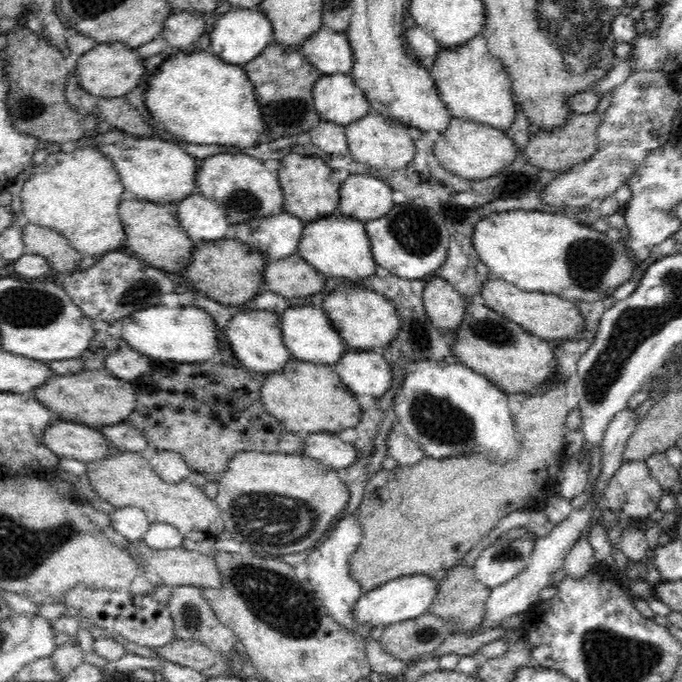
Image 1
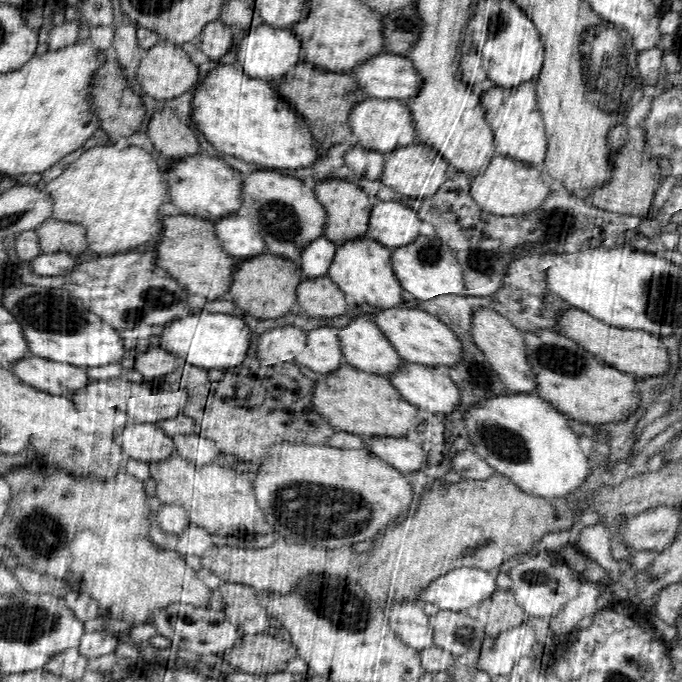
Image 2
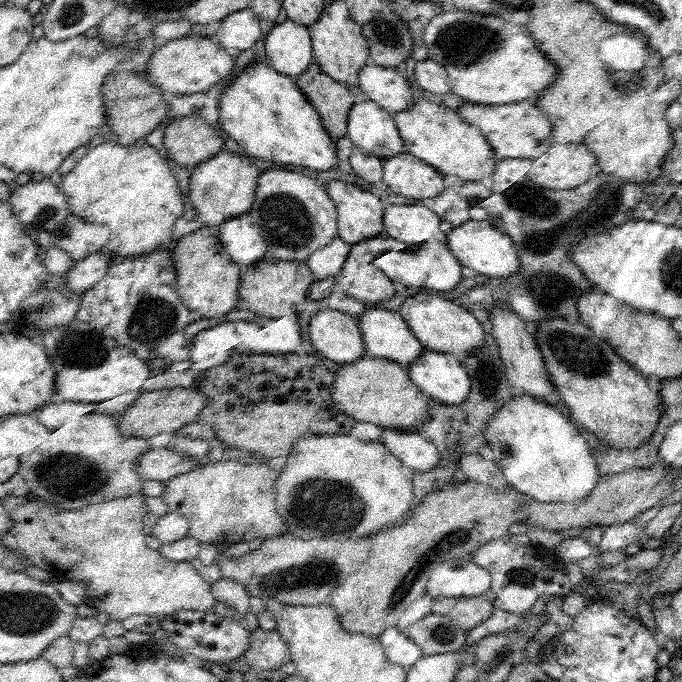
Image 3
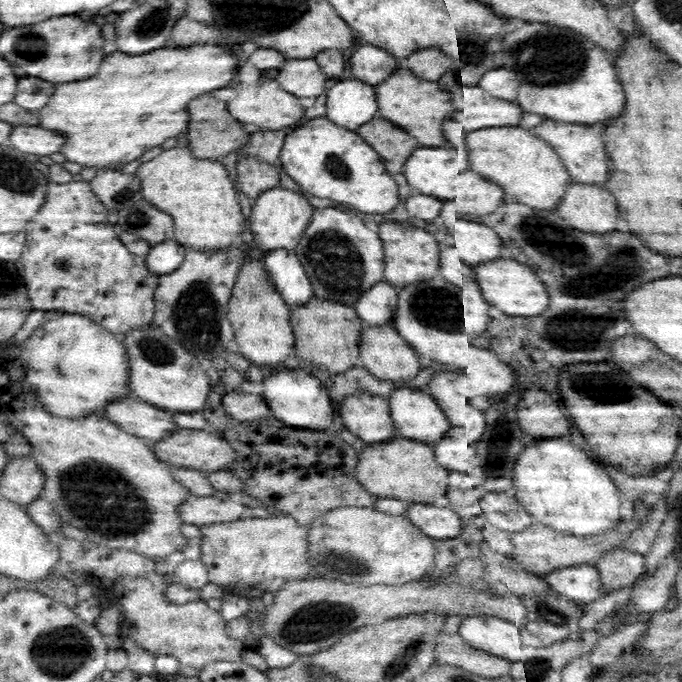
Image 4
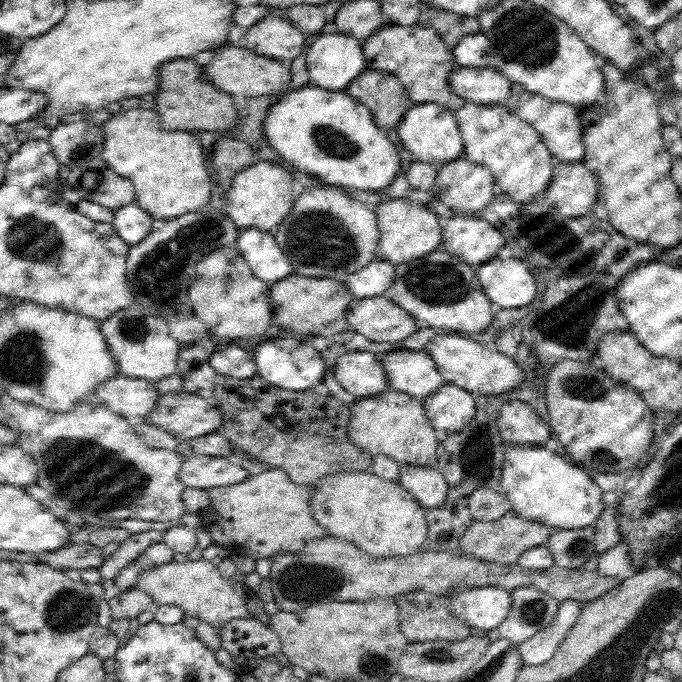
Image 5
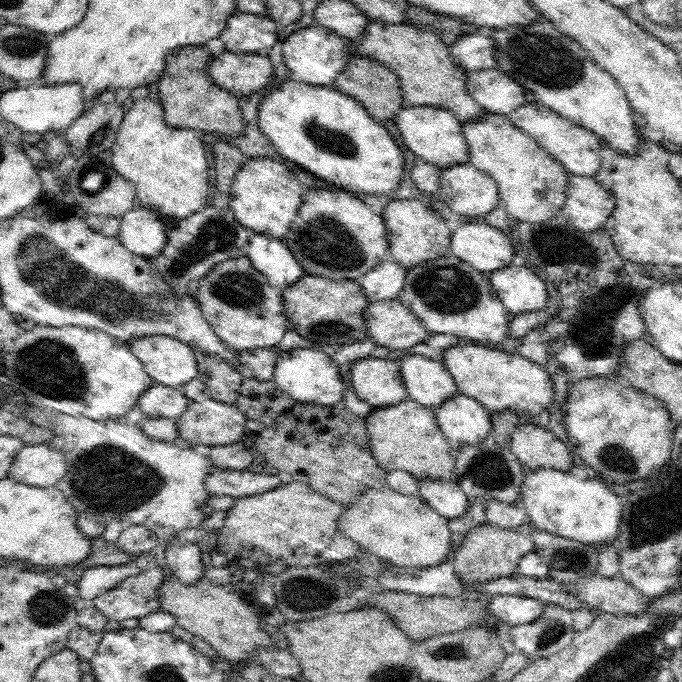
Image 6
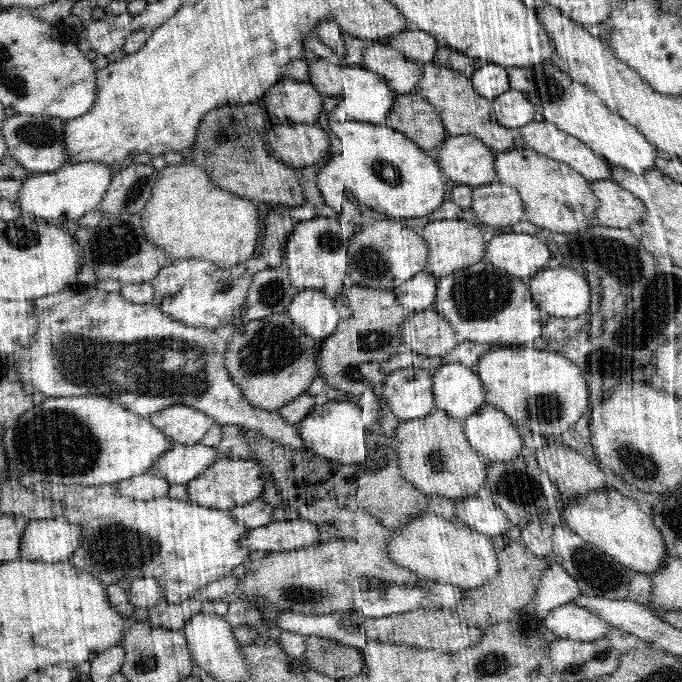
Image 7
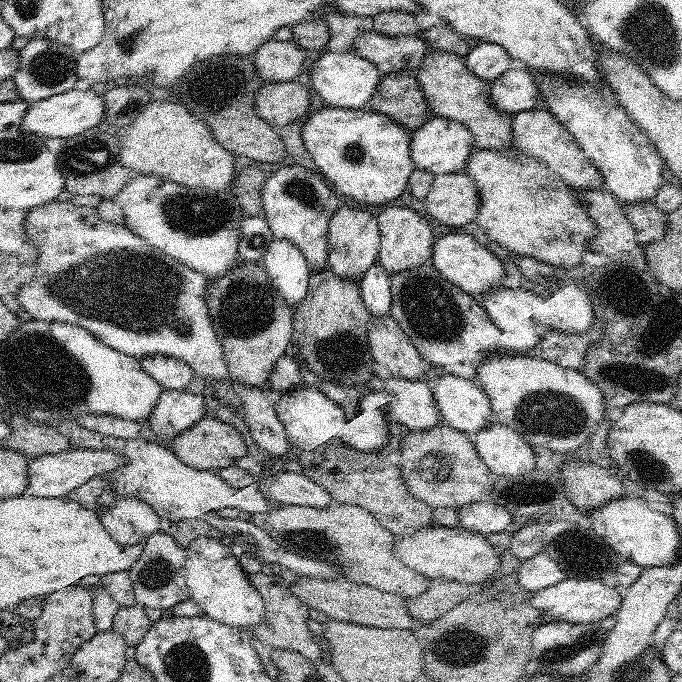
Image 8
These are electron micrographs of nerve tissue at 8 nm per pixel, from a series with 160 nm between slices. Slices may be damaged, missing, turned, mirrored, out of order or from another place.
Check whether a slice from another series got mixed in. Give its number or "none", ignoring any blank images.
none

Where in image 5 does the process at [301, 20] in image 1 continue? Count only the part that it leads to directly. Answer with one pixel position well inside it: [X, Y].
[418, 57]

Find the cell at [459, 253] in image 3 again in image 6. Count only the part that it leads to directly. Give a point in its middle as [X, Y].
[520, 292]

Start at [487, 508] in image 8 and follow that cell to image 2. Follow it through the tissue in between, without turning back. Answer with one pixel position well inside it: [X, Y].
[404, 456]

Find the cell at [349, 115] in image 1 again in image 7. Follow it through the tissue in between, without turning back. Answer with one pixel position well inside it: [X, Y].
[467, 161]

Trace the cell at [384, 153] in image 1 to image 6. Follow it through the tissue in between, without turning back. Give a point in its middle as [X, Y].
[470, 192]

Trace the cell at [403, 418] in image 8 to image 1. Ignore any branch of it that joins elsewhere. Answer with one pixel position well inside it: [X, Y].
[256, 338]

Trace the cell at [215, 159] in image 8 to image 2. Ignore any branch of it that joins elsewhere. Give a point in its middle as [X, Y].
[115, 191]

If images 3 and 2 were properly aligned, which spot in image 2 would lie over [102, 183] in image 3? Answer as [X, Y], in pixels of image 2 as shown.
[96, 176]

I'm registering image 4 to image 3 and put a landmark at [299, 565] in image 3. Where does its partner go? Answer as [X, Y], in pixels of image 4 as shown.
[301, 611]

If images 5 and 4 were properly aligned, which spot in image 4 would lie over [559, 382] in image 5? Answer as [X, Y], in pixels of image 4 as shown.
[592, 391]

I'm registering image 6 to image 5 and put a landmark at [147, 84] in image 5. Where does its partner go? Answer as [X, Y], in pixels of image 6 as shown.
[142, 79]

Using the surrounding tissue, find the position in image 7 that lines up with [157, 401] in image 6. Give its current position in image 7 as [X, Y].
[155, 463]

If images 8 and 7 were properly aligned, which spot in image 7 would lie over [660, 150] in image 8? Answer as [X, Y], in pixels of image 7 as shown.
[666, 143]

